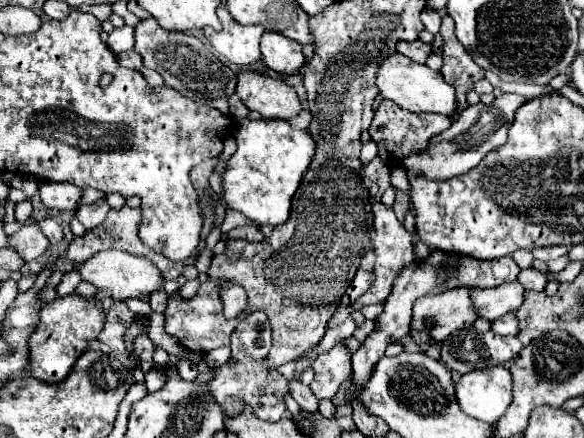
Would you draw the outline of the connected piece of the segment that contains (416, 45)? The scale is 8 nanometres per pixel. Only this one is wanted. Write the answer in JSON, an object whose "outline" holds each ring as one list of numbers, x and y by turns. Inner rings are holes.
{"outline":[[420,39,410,41,410,43,400,41,400,43,398,43,398,47,396,47,396,51,398,51,398,53,402,53,402,55,406,55,406,57,410,57,410,59,412,59,412,61,416,61,416,63,426,63,428,55,432,53,432,45,422,43]]}

